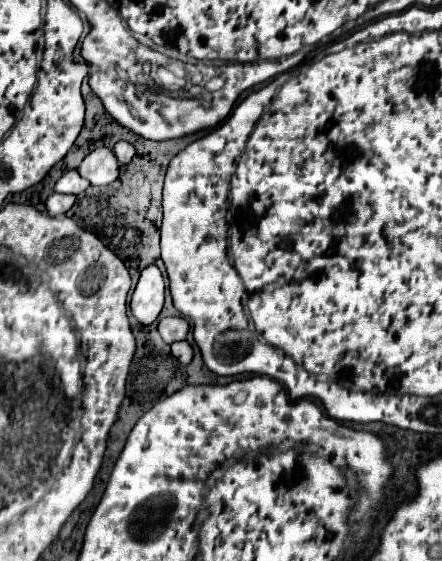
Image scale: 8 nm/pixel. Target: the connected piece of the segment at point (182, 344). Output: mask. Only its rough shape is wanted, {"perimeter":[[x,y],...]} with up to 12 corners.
{"perimeter":[[188,340],[172,344],[172,354],[182,364],[190,364],[192,346]]}

